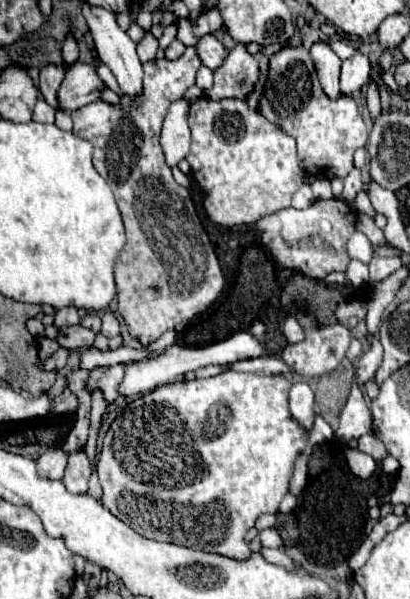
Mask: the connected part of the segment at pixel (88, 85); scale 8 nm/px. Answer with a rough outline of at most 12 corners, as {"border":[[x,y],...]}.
{"border":[[76,61],[60,85],[60,107],[98,101],[106,83],[96,65]]}

